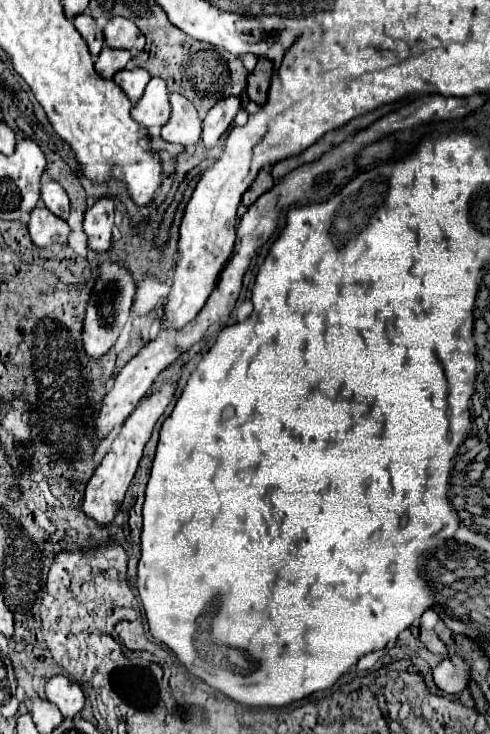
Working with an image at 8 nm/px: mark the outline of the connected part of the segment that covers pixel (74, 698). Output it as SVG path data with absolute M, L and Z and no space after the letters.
M53 676L51 680L47 680L45 694L47 700L53 702L65 718L73 718L83 710L85 704L83 690L77 686L77 682L65 676Z

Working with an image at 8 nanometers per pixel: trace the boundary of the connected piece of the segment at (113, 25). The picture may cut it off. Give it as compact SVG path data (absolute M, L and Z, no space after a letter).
M115 16L107 22L105 42L111 48L125 48L125 50L143 50L145 38L141 30L127 18Z

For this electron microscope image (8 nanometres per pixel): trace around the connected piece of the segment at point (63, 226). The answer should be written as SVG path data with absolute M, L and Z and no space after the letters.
M43 204L35 206L29 220L29 236L35 246L39 248L47 248L53 244L65 246L69 234L71 234L71 228L65 220L51 214Z

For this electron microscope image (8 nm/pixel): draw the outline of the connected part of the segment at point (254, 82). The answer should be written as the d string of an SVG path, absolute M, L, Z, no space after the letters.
M259 58L257 70L249 76L249 86L247 86L249 100L253 100L259 106L263 106L267 102L271 76L273 76L273 64L267 58Z

